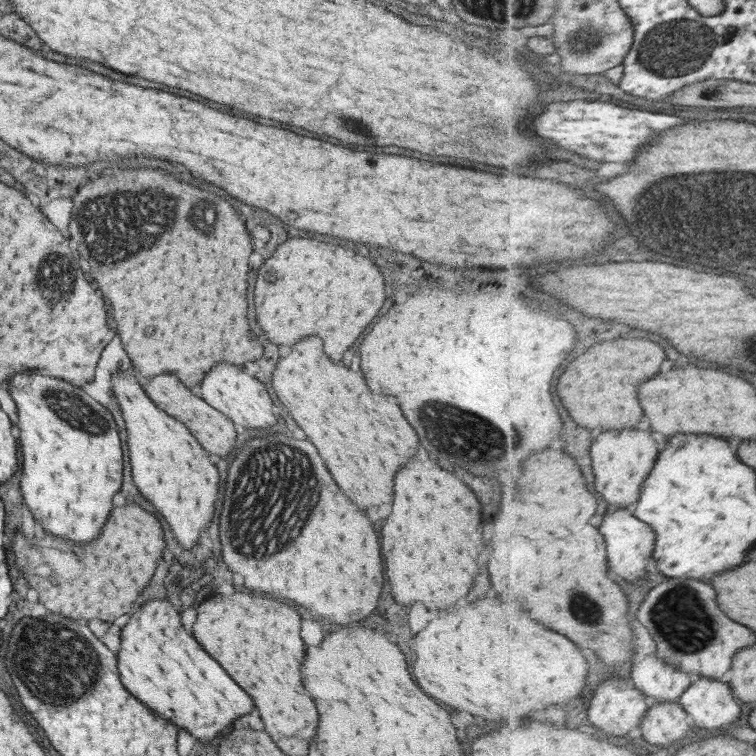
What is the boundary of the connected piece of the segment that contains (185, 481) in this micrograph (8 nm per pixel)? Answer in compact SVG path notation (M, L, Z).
M116 372L112 382L126 421L134 484L167 520L182 548L190 550L198 544L200 532L214 516L220 472L184 423L158 408L144 388L138 386L136 378L126 378L124 372Z

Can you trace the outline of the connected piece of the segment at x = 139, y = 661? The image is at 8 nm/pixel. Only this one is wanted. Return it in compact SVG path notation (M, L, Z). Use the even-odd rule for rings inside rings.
M150 600L142 606L140 612L132 616L130 624L122 630L118 670L122 684L126 686L126 690L130 690L130 694L134 694L144 706L150 706L150 710L154 710L160 718L166 718L174 726L188 730L194 738L200 738L200 742L210 742L212 738L218 738L222 728L226 730L226 726L230 726L234 720L254 710L252 698L182 628L180 614L172 608L168 600Z

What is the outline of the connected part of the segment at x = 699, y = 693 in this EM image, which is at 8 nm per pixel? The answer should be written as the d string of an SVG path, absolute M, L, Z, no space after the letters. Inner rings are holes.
M696 678L693 685L678 701L689 712L691 720L700 729L724 730L724 728L734 726L742 716L742 704L736 700L732 688L726 682L715 678Z

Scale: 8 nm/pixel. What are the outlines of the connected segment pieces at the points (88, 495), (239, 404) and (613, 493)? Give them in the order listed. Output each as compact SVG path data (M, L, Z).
M18 374L10 382L10 396L18 404L16 436L22 444L24 464L20 481L23 500L46 532L84 544L98 538L113 508L112 498L122 486L122 442L115 419L84 390L40 374Z
M218 364L212 372L206 374L202 386L200 386L202 400L206 400L210 406L214 406L220 413L225 414L234 424L240 424L244 428L268 428L274 426L276 414L272 412L274 404L270 400L270 394L266 392L264 384L256 378L248 376L242 368L232 364Z
M610 430L594 441L592 449L597 488L611 509L635 508L645 492L645 482L653 473L660 448L650 432L644 430Z

